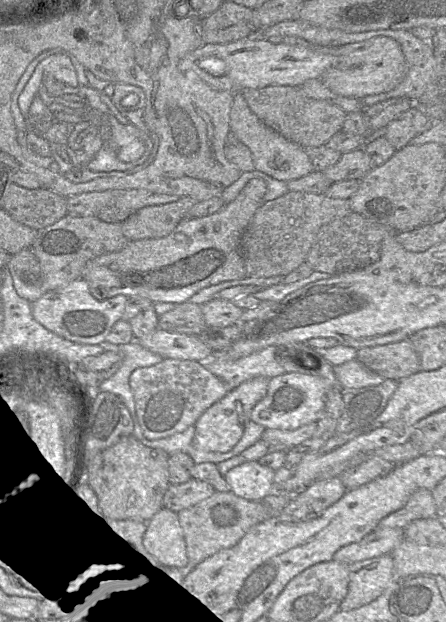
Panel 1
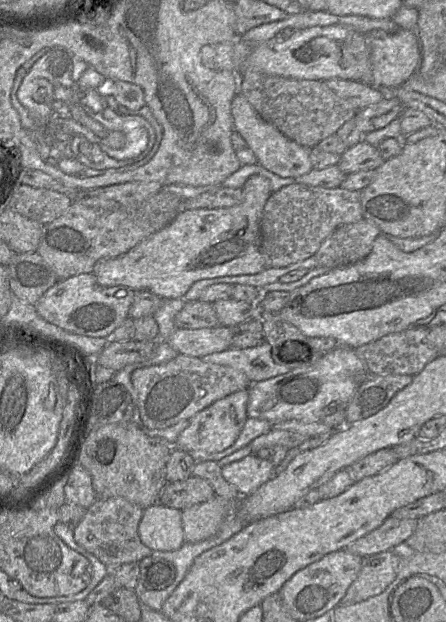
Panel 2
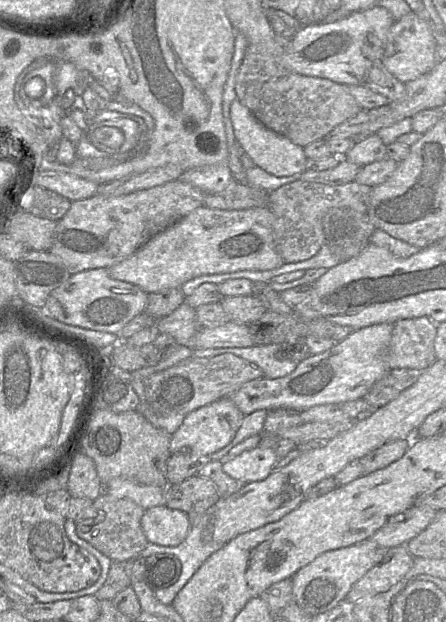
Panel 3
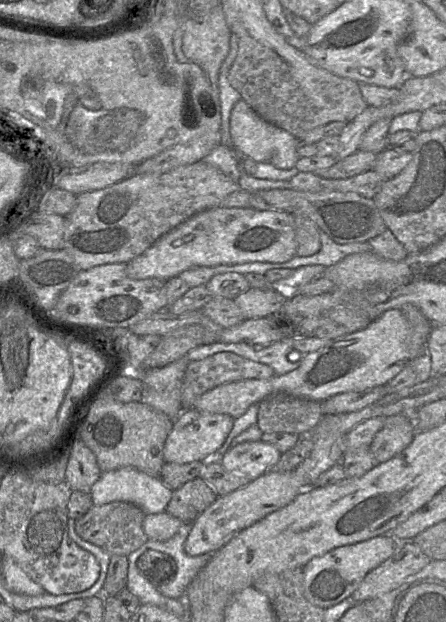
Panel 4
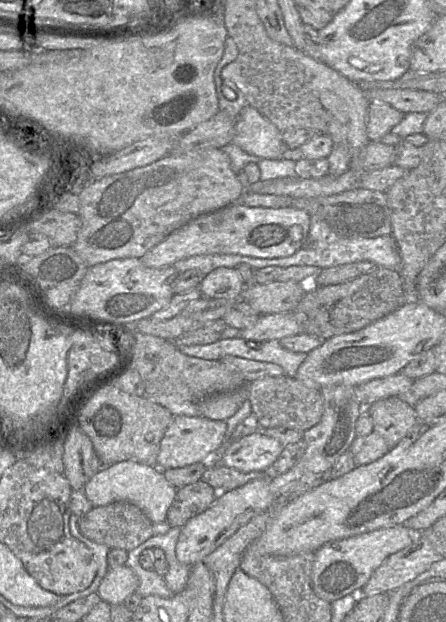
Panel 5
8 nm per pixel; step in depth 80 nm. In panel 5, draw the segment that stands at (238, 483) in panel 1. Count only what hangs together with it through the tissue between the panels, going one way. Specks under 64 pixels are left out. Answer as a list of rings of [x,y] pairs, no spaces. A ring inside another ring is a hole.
[[[259,430],[240,439],[231,440],[221,450],[218,459],[214,460],[214,464],[220,463],[242,472],[264,472],[281,455],[283,448],[284,446],[277,439],[269,437],[263,430]]]

